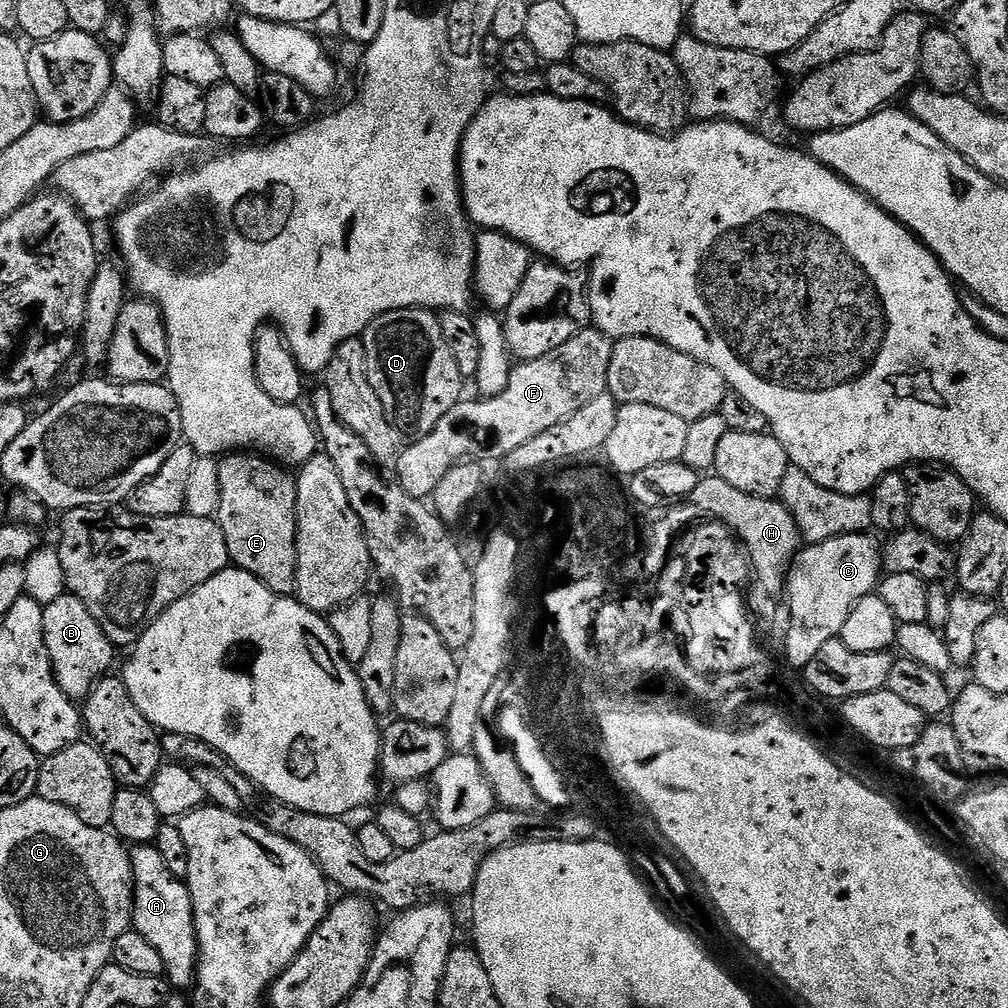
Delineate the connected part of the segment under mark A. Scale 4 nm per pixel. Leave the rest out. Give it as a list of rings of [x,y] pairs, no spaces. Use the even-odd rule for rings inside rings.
[[[155,843],[137,844],[131,849],[132,860],[132,922],[131,927],[162,958],[166,979],[173,989],[191,989],[196,975],[196,962],[200,959],[194,910],[187,883],[181,877],[170,874],[162,854]]]

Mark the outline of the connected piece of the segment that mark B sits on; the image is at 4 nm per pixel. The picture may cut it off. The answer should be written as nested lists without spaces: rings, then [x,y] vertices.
[[[65,594],[44,605],[44,641],[58,686],[69,700],[83,701],[111,669],[114,645],[77,596]]]

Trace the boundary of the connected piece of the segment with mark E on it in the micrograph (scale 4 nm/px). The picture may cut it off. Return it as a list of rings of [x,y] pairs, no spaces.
[[[228,454],[219,461],[219,466],[220,505],[214,519],[226,538],[229,561],[258,578],[274,594],[292,596],[296,591],[295,475],[287,467],[260,454]]]

